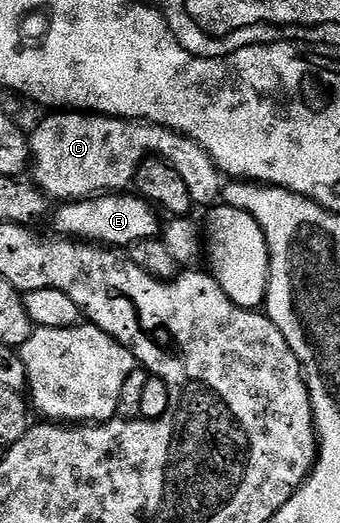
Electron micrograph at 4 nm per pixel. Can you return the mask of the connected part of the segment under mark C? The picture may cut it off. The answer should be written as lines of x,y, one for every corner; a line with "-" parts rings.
53,112
31,130
29,152
32,181
50,199
79,202
110,192
125,192
134,185
137,169
147,156
160,158
183,176
198,207
212,207
223,194
223,175
211,156
197,142
152,122
108,118
105,114

